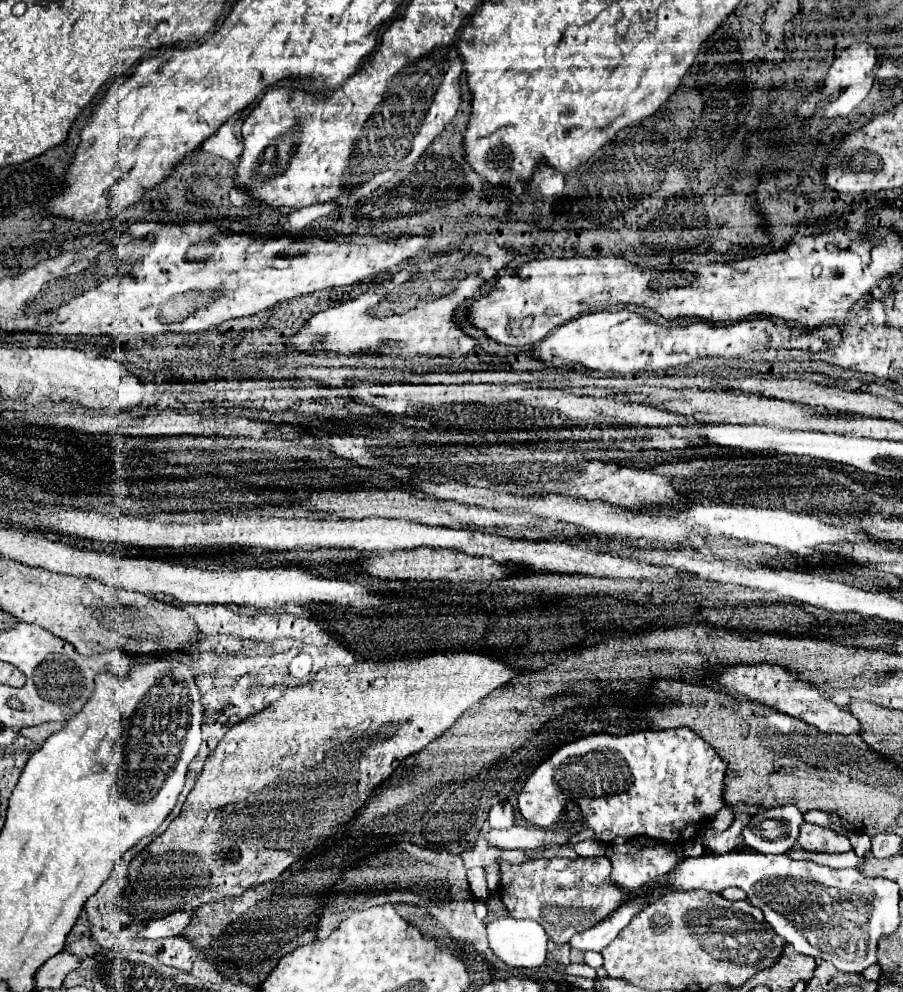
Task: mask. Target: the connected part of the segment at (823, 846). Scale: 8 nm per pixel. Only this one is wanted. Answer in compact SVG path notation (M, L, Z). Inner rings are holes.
M802 824L800 826L800 836L796 842L802 850L808 852L830 852L830 854L838 854L838 852L848 852L852 850L850 840L846 834L834 832L830 828L824 826L816 826L816 824Z

